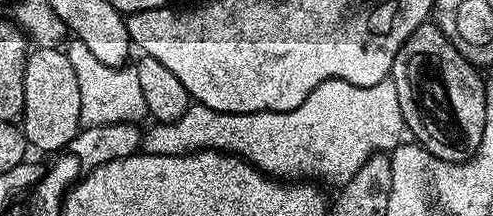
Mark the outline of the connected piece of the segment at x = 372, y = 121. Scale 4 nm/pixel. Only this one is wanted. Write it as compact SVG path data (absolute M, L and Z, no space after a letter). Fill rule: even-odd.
M325 80L305 96L296 110L273 112L262 110L252 114L230 114L217 112L208 106L192 104L185 116L176 122L155 122L141 134L141 150L153 156L177 156L192 154L198 150L221 150L224 154L236 154L276 180L314 180L316 183L336 182L342 184L350 180L369 160L369 156L380 152L390 152L404 141L405 127L401 116L401 100L397 100L397 88L391 81L372 86L349 84L345 80Z

